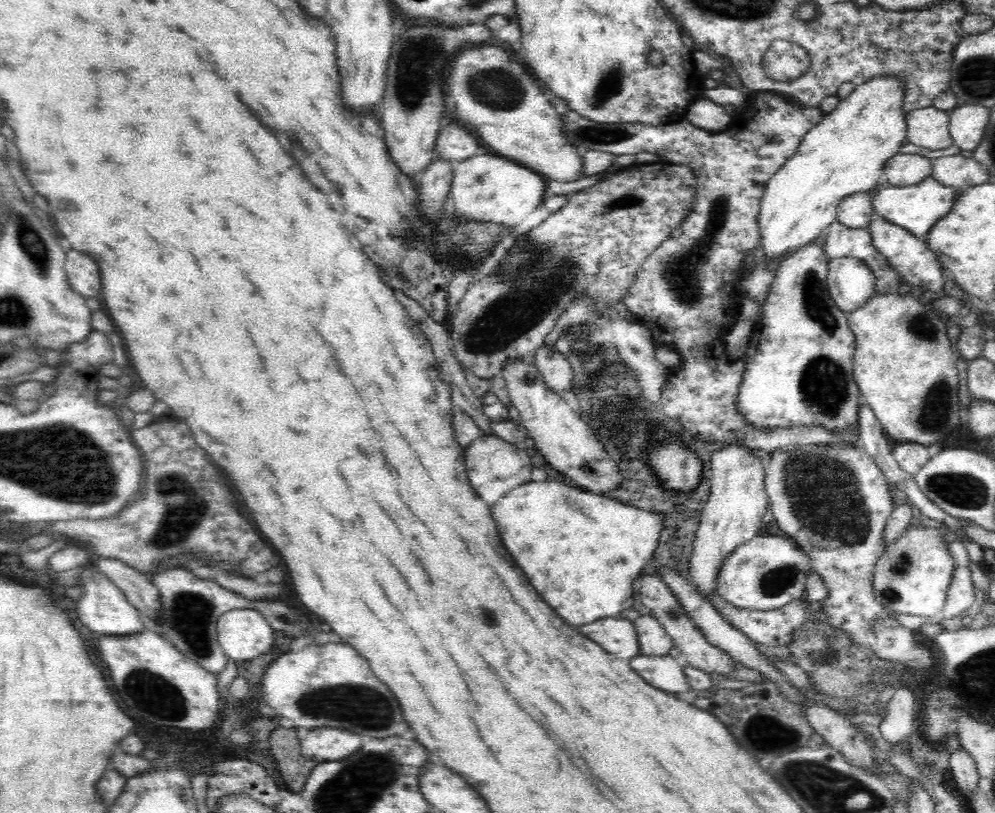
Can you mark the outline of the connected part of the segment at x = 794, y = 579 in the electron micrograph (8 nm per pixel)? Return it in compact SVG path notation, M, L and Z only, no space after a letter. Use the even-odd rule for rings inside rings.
M758 535L726 557L717 576L717 593L726 602L746 610L774 610L799 599L812 572L805 550L787 536Z

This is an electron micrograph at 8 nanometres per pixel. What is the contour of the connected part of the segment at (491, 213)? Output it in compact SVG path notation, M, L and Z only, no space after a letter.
M484 154L453 163L452 200L454 212L462 219L490 221L501 225L517 225L536 210L545 199L546 182L536 171L518 166L510 160Z

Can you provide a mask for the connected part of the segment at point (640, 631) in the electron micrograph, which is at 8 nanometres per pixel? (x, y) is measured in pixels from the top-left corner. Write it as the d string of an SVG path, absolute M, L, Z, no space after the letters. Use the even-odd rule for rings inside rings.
M654 615L640 616L633 621L639 642L640 655L664 656L673 648L673 640Z

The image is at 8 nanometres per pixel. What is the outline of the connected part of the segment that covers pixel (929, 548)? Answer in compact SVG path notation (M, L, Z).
M922 525L907 528L896 542L888 543L874 564L872 593L888 611L932 617L943 609L952 580L954 559L948 551L951 536L944 530Z

